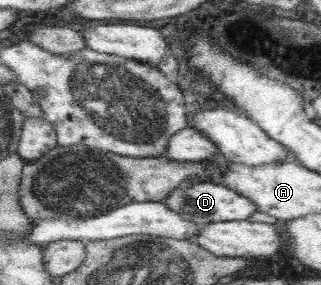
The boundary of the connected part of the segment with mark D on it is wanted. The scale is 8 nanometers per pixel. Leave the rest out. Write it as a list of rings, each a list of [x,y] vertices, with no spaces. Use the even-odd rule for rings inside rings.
[[[216,180],[193,182],[191,186],[175,188],[163,201],[170,212],[182,216],[182,220],[190,220],[200,226],[216,222],[244,221],[256,213],[257,206],[234,189],[219,184]]]

